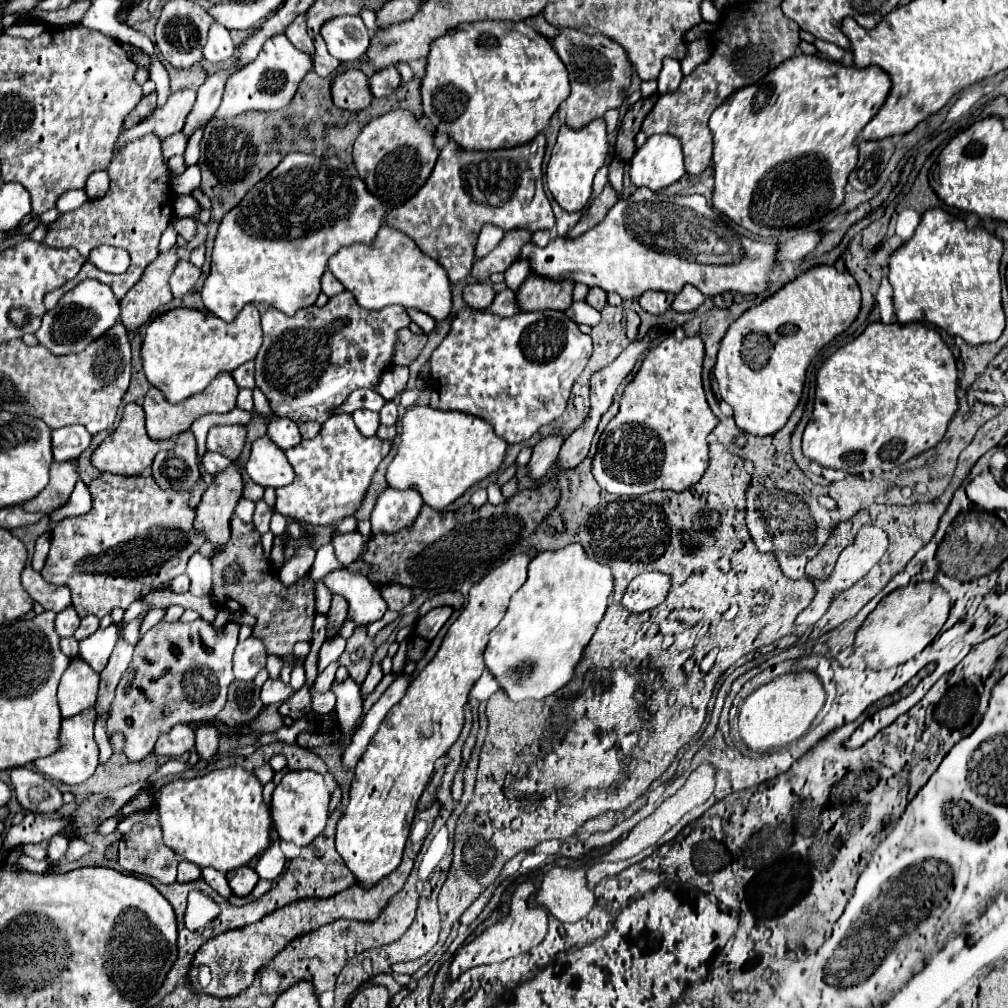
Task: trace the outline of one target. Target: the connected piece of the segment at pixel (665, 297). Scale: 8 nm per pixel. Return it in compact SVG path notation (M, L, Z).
M648 290L648 292L644 292L644 294L640 296L640 306L642 306L646 312L650 312L650 314L664 314L664 312L670 308L672 300L674 300L674 294Z

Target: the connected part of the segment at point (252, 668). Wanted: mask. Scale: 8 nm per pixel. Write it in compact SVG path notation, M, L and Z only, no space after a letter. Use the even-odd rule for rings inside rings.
M250 636L248 640L240 642L234 652L234 678L242 682L252 682L254 676L266 666L266 652L264 644Z

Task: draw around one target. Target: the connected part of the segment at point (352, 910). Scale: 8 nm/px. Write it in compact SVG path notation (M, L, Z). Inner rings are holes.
M406 844L404 850L404 860L400 864L400 868L396 868L396 872L390 872L388 876L384 876L384 880L380 880L380 884L374 884L372 888L364 888L362 884L354 884L330 898L300 898L296 902L290 902L270 914L266 914L262 920L250 924L250 926L242 926L236 930L228 930L224 934L214 936L212 940L208 940L200 952L196 954L188 980L192 984L194 990L202 992L202 994L212 994L216 998L228 998L228 996L236 996L240 990L248 988L256 976L256 972L266 966L270 962L270 958L276 956L276 952L280 952L290 940L294 940L300 934L312 932L324 924L330 924L332 920L340 920L340 918L352 918L352 920L374 920L376 914L380 914L384 910L384 906L388 904L388 900L400 892L400 888L404 886L404 880L408 878L414 860L418 856L420 846L416 844ZM202 966L208 966L212 972L212 982L202 988L196 980L196 974ZM220 976L224 976L222 984L220 984Z

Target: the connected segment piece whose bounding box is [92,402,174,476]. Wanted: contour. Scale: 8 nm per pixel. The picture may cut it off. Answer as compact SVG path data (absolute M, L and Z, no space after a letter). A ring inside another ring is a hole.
M126 404L122 420L118 424L118 428L94 450L92 454L92 464L100 470L100 472L112 472L112 474L120 474L120 476L136 476L142 474L154 460L154 456L160 450L172 450L174 442L172 440L152 440L146 434L146 426L144 426L144 408L138 404Z

